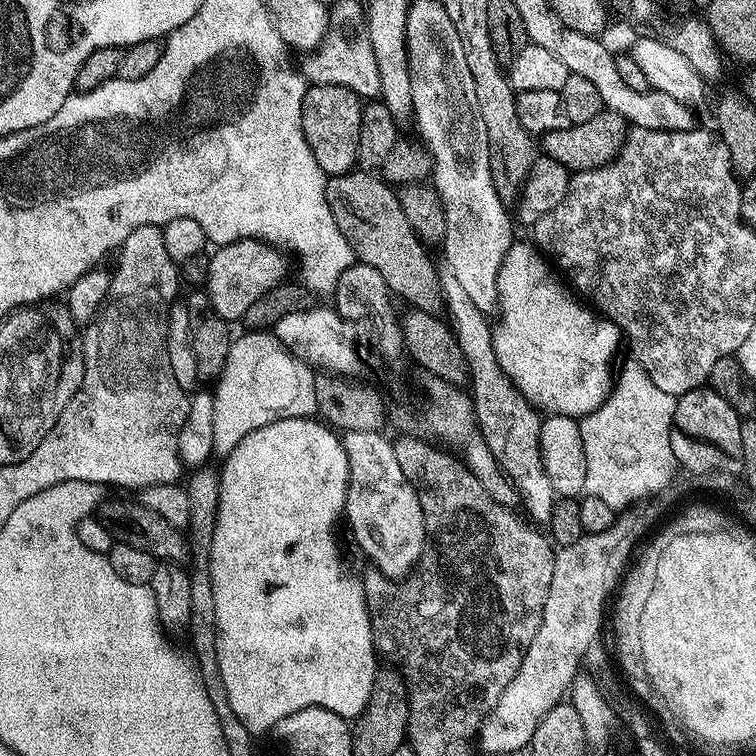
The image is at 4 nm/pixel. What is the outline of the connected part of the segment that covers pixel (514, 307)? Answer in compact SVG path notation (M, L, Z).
M513 242L498 270L500 321L495 321L492 329L498 365L502 366L510 382L521 391L538 413L577 418L589 416L594 410L598 410L598 406L602 406L602 402L612 390L614 383L612 359L615 358L620 344L622 348L621 328L607 316L577 299L573 289L558 275L549 257L545 256L535 243L527 243Z

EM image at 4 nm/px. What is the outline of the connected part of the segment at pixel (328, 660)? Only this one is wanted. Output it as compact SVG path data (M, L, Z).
M286 418L270 426L262 426L262 430L254 430L254 434L246 434L236 449L223 457L222 464L224 469L221 467L218 472L218 518L214 526L214 542L210 546L210 578L214 582L214 614L218 617L218 665L231 709L252 734L271 733L282 718L307 708L325 708L345 718L360 716L374 686L378 653L372 641L372 623L361 581L351 580L344 573L340 550L336 546L336 519L341 519L344 503L348 500L348 459L343 439L319 419Z

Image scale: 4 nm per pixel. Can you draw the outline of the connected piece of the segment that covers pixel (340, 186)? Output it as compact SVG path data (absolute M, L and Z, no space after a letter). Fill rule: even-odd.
M368 170L329 176L324 189L334 222L338 222L338 230L342 230L352 247L353 257L359 263L374 266L374 270L382 274L382 282L386 282L389 292L399 299L401 296L405 305L422 310L428 316L443 317L446 305L441 273L436 273L436 264L428 257L429 249L414 234L406 214L402 214L397 189Z

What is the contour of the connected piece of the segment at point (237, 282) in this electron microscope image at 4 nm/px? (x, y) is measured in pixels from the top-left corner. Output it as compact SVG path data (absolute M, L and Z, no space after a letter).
M236 240L233 244L221 244L210 257L206 291L216 313L229 322L243 321L246 310L250 310L258 298L286 280L285 257L281 249L265 244L263 240Z

